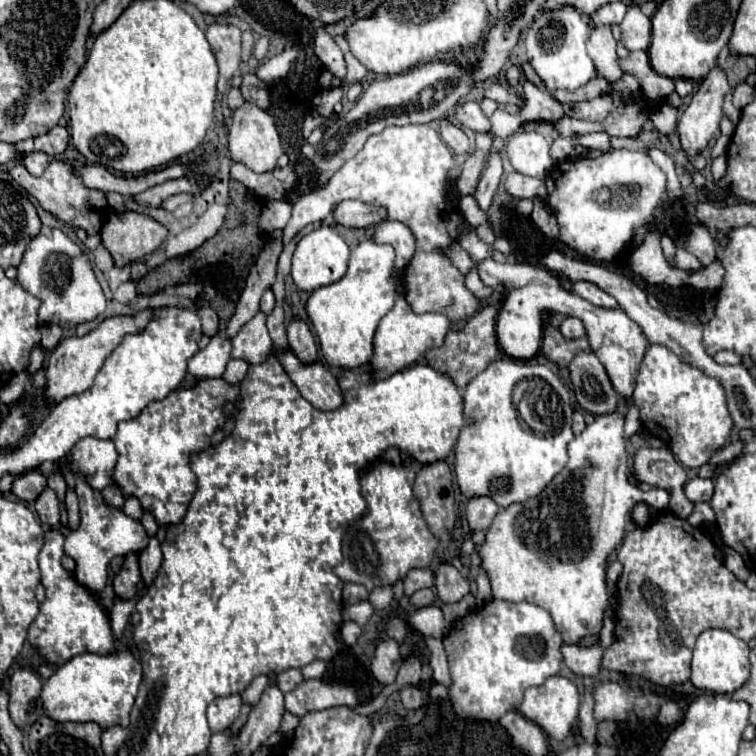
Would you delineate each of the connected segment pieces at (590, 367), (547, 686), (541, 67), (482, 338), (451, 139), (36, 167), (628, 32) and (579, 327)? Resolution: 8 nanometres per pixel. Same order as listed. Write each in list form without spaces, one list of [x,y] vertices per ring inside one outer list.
[[[578,354],[570,364],[570,378],[578,404],[590,414],[612,414],[620,396],[614,392],[604,364],[596,354]]]
[[[550,676],[542,686],[536,688],[528,688],[524,692],[524,700],[518,706],[518,712],[522,716],[526,716],[528,720],[536,722],[548,736],[556,738],[556,740],[564,740],[566,734],[570,732],[572,722],[578,718],[578,710],[580,710],[580,694],[576,690],[576,686],[564,678],[564,676]]]
[[[572,6],[542,12],[540,18],[534,20],[524,40],[526,56],[548,90],[570,90],[572,92],[584,86],[594,76],[596,70],[586,52],[588,38],[590,38],[588,24]]]
[[[494,302],[494,304],[488,304],[484,308],[480,308],[474,316],[470,316],[462,330],[452,330],[448,336],[446,336],[446,342],[442,348],[438,350],[432,350],[430,354],[426,354],[426,362],[442,372],[442,374],[448,374],[454,384],[458,386],[458,390],[464,390],[466,384],[476,376],[480,374],[482,370],[486,370],[486,366],[500,354],[500,346],[496,342],[496,316],[498,316],[498,310],[500,310],[500,302]]]
[[[442,120],[440,122],[440,134],[444,138],[444,142],[456,152],[456,154],[466,154],[470,150],[470,140],[468,136],[458,128],[454,126],[450,120]]]
[[[32,152],[22,162],[30,170],[30,174],[42,174],[50,164],[50,156],[46,152]]]
[[[638,6],[626,12],[626,18],[620,22],[620,30],[622,30],[622,42],[628,50],[646,50],[650,46],[652,22],[648,16],[640,12]]]
[[[566,316],[560,324],[560,330],[562,330],[562,334],[566,334],[566,338],[580,338],[586,334],[582,320],[576,316]]]

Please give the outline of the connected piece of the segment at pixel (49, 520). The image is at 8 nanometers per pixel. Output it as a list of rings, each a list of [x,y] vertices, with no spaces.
[[[44,488],[42,494],[36,498],[34,502],[34,508],[42,520],[42,524],[50,526],[50,528],[56,528],[60,524],[60,512],[58,512],[58,496],[52,488]]]

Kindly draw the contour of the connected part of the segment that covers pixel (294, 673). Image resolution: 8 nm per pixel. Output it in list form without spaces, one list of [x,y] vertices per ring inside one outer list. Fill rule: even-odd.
[[[292,668],[292,670],[286,670],[286,672],[278,674],[278,682],[276,682],[276,686],[286,694],[286,692],[292,692],[300,682],[304,682],[302,672],[296,670],[296,668]]]

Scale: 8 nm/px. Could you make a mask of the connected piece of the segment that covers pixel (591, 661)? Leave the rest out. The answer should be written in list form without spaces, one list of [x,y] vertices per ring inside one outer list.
[[[600,640],[580,646],[580,644],[562,644],[560,646],[564,664],[580,676],[596,676],[600,672],[600,658],[602,658],[602,644]]]

